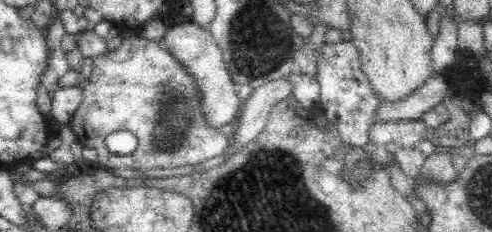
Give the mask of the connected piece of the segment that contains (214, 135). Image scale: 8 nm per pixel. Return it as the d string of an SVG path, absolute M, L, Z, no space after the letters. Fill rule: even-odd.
M130 36L122 39L121 45L114 50L108 49L103 55L92 58L93 69L88 77L87 84L82 87L83 101L73 114L70 127L74 131L76 141L83 147L97 149L100 168L119 170L120 167L131 170L150 171L155 167L193 166L202 161L221 155L229 145L230 132L214 129L208 125L207 118L202 112L200 102L201 92L197 82L188 69L171 55L161 41L154 41L145 36ZM126 129L137 136L138 146L131 155L117 155L107 149L105 137L113 131Z

